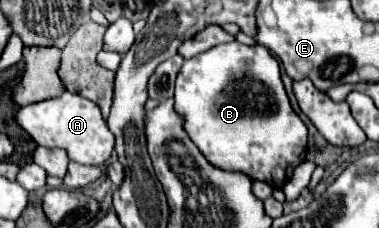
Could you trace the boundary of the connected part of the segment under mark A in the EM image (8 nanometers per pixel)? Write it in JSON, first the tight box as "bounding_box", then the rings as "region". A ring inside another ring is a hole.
{"bounding_box":[17,91,115,165],"region":[[[65,91],[61,97],[21,107],[17,113],[17,123],[35,139],[37,145],[61,147],[69,153],[71,161],[83,165],[103,165],[115,147],[115,137],[109,131],[101,109],[93,101],[69,91]]]}

